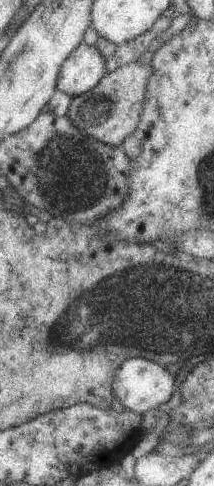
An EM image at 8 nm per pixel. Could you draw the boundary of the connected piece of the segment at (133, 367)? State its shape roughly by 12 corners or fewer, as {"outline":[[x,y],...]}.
{"outline":[[125,359],[110,385],[140,416],[165,403],[173,377],[146,359]]}

